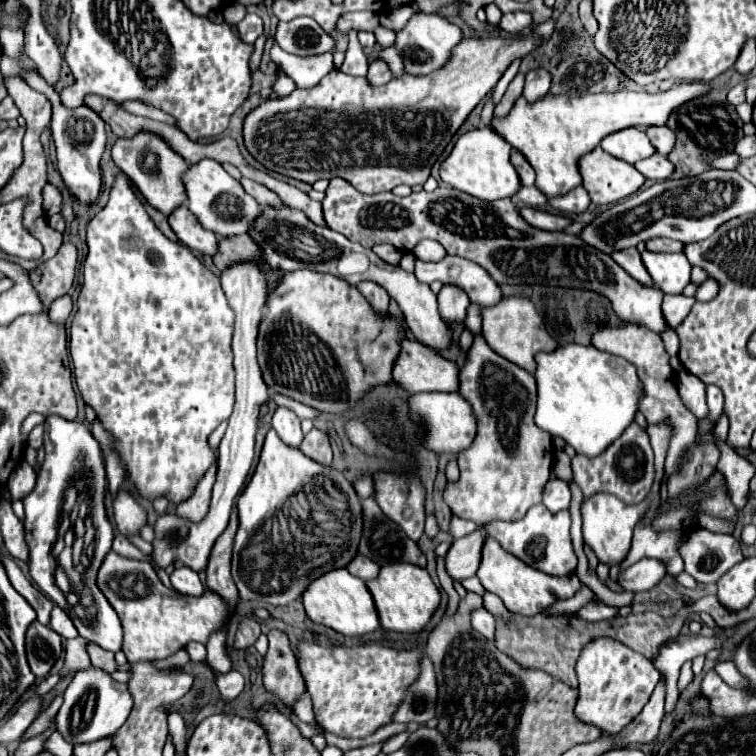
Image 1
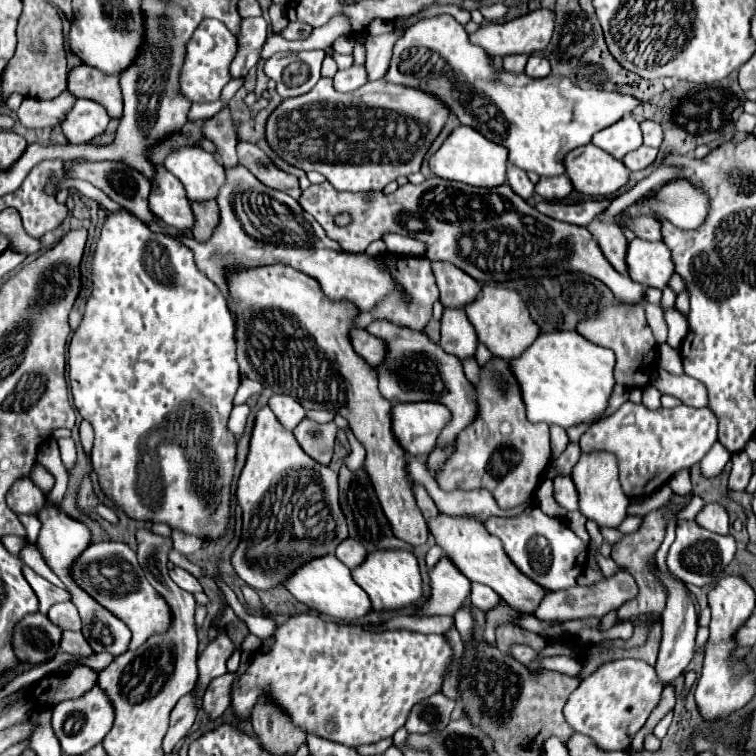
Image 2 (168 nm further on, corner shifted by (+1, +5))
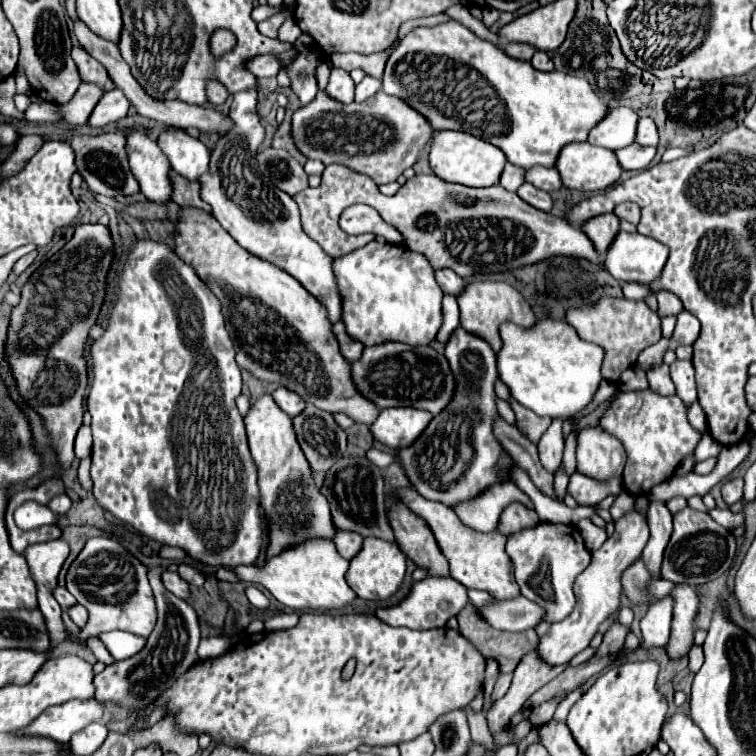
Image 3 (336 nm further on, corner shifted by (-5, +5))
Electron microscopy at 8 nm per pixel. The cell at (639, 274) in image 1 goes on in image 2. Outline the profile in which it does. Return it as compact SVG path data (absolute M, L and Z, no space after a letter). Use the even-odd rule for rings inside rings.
M594 220L588 224L588 230L594 234L596 242L600 244L606 260L620 274L628 274L628 264L626 264L628 240L626 240L624 232L618 226L614 226L612 220Z

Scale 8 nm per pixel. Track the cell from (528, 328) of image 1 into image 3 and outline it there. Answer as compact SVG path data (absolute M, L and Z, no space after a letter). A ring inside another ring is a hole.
M480 281L466 284L462 294L458 296L458 306L460 306L460 326L466 332L484 338L494 352L498 352L502 344L498 334L498 326L502 322L514 322L518 326L530 326L536 322L536 316L532 308L528 306L528 302L522 298L522 294L514 286L506 282Z

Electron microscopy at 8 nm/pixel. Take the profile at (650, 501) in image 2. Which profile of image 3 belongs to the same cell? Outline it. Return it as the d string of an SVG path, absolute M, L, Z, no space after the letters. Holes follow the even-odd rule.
M622 492L622 494L618 494L618 498L616 498L616 502L612 504L612 508L610 508L610 516L612 516L612 520L618 520L620 516L624 516L624 512L630 512L632 508L634 508L635 497L632 496L629 492Z

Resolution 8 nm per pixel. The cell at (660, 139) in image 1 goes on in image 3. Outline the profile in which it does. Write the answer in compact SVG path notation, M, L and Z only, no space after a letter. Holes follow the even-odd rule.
M640 118L636 126L636 142L642 146L658 146L658 130L650 118Z

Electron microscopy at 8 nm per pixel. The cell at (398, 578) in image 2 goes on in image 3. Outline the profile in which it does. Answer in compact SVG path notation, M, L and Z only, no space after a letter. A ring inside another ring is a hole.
M364 538L360 552L350 560L346 582L356 592L356 596L364 600L386 600L400 588L406 574L406 560L406 554L402 554L394 542L384 542L380 538Z

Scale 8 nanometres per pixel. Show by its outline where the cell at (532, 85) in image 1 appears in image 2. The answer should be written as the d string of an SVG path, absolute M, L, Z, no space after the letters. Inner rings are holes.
M530 56L526 70L524 70L530 78L546 78L550 74L550 64L546 58L540 56Z

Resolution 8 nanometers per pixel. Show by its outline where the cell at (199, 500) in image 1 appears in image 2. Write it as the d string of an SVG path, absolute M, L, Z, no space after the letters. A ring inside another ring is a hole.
M172 530L172 540L174 540L174 548L176 548L178 552L182 552L184 556L200 550L202 544L204 544L202 538L198 538L198 536L194 536L194 534L184 534L182 530Z

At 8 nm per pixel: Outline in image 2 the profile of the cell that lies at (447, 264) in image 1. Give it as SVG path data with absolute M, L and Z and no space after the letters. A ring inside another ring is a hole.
M432 262L432 270L440 288L440 302L446 308L464 308L482 292L482 284L452 262Z

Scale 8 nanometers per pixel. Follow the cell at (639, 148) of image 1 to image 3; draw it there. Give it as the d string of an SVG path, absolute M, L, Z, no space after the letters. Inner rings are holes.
M616 106L590 130L588 142L592 146L602 146L608 150L618 150L620 146L630 146L636 138L638 116L630 108Z

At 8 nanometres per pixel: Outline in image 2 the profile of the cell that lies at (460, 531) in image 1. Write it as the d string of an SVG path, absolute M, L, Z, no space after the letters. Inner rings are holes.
M538 506L526 508L522 514L510 516L510 518L490 516L484 522L484 526L490 534L496 534L502 540L510 560L526 576L534 578L534 582L538 582L540 586L546 586L546 590L556 592L556 590L574 586L578 574L582 574L586 566L588 550L582 544L582 540L568 528L564 518L548 516Z

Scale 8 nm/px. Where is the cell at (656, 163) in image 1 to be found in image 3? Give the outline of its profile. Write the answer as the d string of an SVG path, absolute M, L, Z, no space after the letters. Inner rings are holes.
M630 144L626 148L616 150L616 158L624 170L644 170L650 166L656 148L646 148L640 144Z

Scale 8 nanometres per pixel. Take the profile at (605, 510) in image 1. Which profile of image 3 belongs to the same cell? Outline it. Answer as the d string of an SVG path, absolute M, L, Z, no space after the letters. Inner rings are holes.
M588 426L578 432L576 462L576 470L590 478L620 478L626 462L626 452L622 442L608 434L602 426Z

